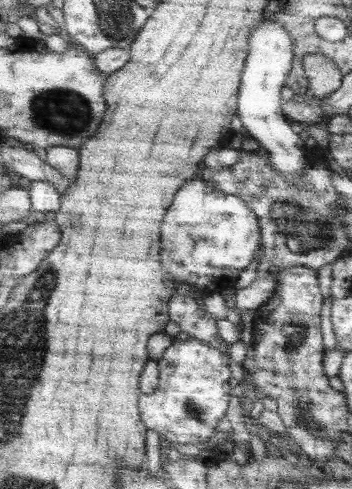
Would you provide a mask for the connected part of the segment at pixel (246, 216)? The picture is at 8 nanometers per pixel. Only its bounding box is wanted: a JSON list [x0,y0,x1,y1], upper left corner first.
[163,179,262,299]

